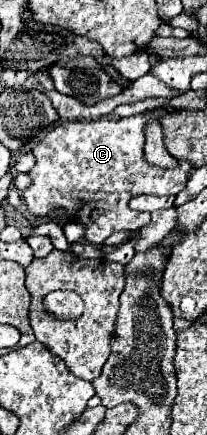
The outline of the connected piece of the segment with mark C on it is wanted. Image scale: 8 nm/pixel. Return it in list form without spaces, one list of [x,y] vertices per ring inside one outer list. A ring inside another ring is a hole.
[[[151,109],[147,113],[139,113],[127,119],[107,119],[101,117],[97,121],[69,121],[59,123],[53,127],[33,149],[33,155],[37,159],[35,167],[29,171],[33,185],[23,191],[23,199],[29,207],[29,211],[35,217],[49,217],[53,207],[67,209],[69,219],[87,225],[85,239],[93,245],[105,243],[105,239],[115,231],[139,231],[151,221],[151,214],[139,212],[129,207],[131,195],[139,193],[151,193],[151,195],[177,195],[185,185],[191,171],[191,165],[185,161],[179,161],[177,169],[161,169],[155,165],[149,165],[143,159],[143,143],[145,143],[145,123],[149,119],[163,119],[167,115],[165,109]]]

